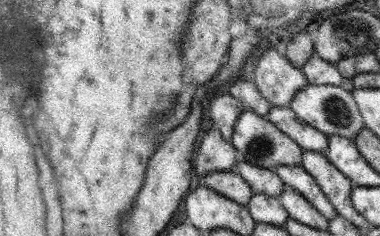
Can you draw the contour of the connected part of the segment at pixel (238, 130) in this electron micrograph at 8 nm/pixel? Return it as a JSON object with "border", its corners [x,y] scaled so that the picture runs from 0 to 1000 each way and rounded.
{"border":[[[642,462],[618,513],[611,619],[624,631],[632,669],[671,708],[721,716],[732,699],[789,703],[795,631],[766,585],[732,555],[695,492],[676,487],[661,466]]]}

